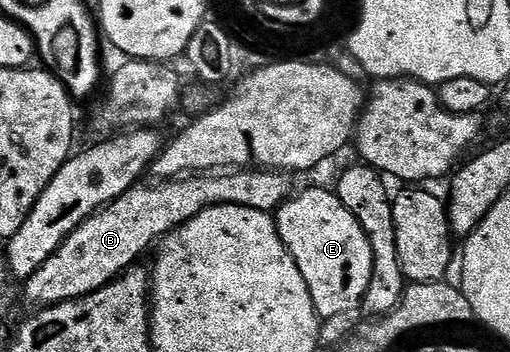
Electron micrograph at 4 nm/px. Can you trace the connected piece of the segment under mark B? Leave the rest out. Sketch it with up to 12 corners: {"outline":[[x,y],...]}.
{"outline":[[284,173],[138,184],[30,278],[33,308],[86,298],[208,206],[276,211]]}

